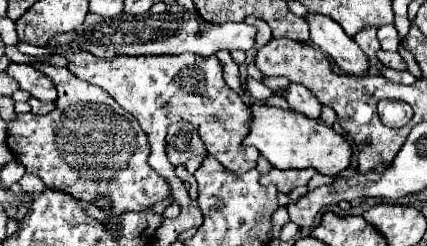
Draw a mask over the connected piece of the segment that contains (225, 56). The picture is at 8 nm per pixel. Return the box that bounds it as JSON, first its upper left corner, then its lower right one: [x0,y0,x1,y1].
[216,50,244,97]

